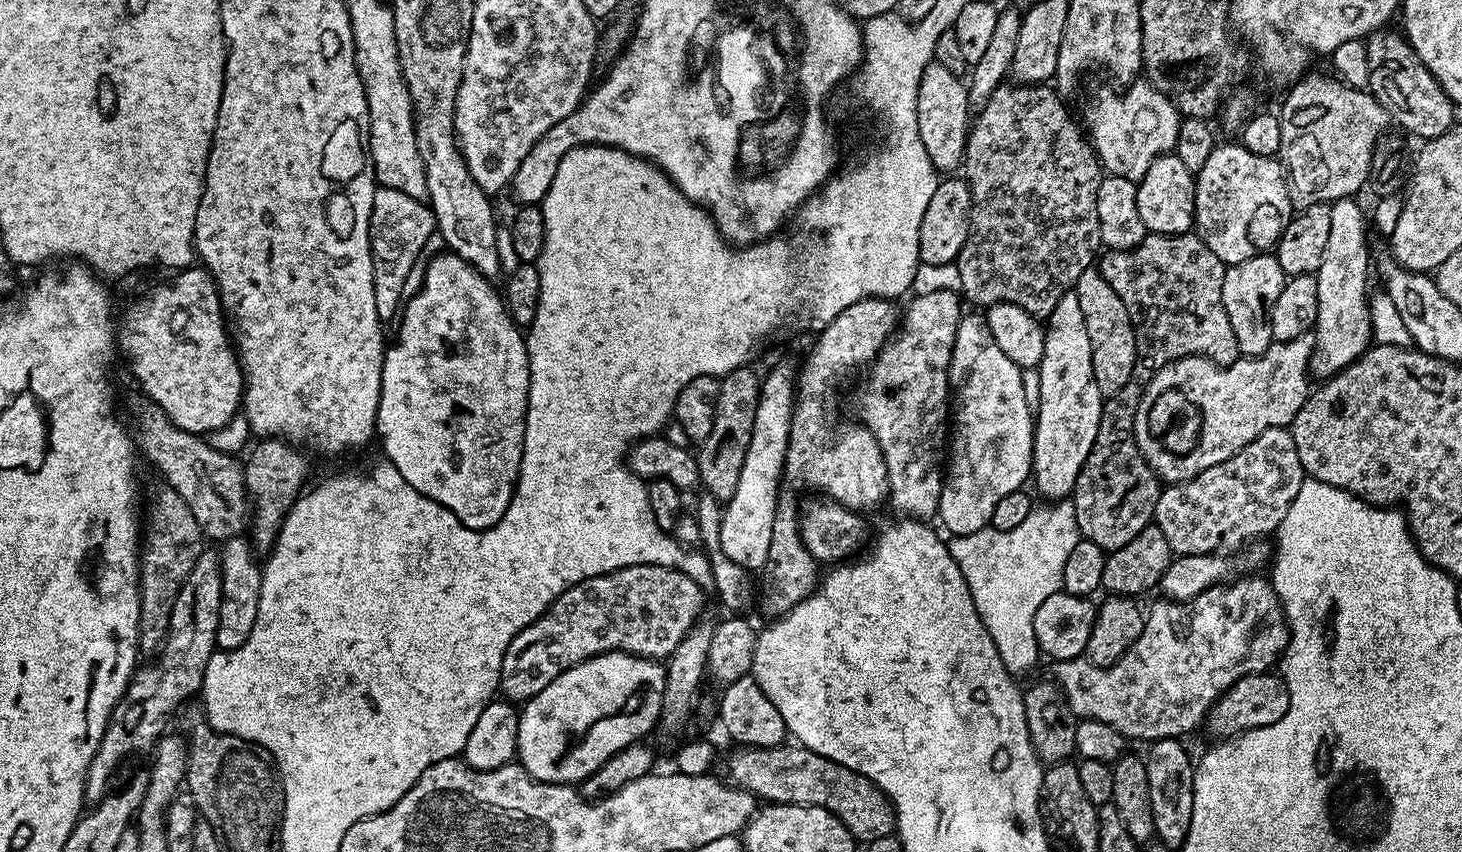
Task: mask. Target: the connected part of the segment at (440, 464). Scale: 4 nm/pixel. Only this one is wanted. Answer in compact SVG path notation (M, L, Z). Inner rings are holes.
M445 251L443 255L436 256L429 262L420 289L413 294L412 301L408 300L403 305L402 315L398 320L400 329L396 332L396 341L393 344L391 341L390 347L385 351L375 435L378 440L380 436L380 444L388 455L385 456L387 463L393 464L398 474L402 474L402 478L406 478L406 482L410 482L410 486L418 490L418 494L426 494L426 498L446 506L446 510L453 512L464 528L484 532L487 528L495 526L502 518L502 514L506 514L506 506L510 506L512 495L516 493L516 483L520 480L520 463L524 449L524 415L528 409L530 390L528 345L525 333L508 317L501 293L497 289L495 292L488 285L491 284L489 277L483 276L476 268L471 268L462 257L456 256L453 252Z

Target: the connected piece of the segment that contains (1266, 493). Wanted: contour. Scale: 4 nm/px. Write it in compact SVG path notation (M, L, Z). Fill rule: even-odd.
M1271 428L1262 434L1258 434L1258 438L1254 438L1254 442L1250 442L1241 452L1234 454L1234 458L1226 458L1226 462L1218 462L1218 466L1210 466L1210 470L1202 470L1202 474L1198 474L1192 480L1185 480L1183 484L1174 484L1165 487L1163 491L1161 491L1158 502L1156 503L1154 524L1155 527L1162 530L1162 534L1166 534L1166 542L1170 542L1173 553L1175 553L1176 556L1236 554L1245 546L1251 545L1253 542L1263 541L1265 538L1271 537L1273 533L1275 533L1276 529L1280 527L1282 518L1286 518L1286 510L1290 510L1294 498L1298 498L1298 490L1305 479L1306 473L1302 462L1298 462L1298 450L1294 446L1294 438L1292 437L1291 431L1289 431L1288 428Z

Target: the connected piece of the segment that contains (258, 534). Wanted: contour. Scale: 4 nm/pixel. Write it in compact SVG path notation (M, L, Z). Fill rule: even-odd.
M264 438L256 443L251 445L247 453L248 461L243 461L242 464L244 485L250 501L250 543L257 553L268 554L276 544L286 514L305 487L303 484L308 476L308 460L297 445L286 440Z

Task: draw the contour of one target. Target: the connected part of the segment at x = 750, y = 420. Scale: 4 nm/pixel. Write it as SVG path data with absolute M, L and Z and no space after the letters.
M745 366L723 373L719 381L717 405L714 406L713 426L706 440L698 444L700 452L695 453L703 491L721 502L732 500L734 490L738 490L742 462L746 462L746 450L754 434L754 414L758 414L762 380L759 375L756 377L750 368Z

